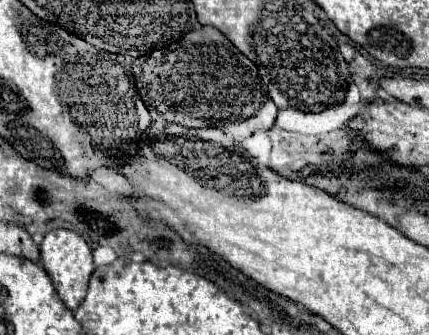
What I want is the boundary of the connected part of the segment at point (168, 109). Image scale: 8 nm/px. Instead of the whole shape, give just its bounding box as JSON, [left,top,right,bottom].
[132,26,278,142]

